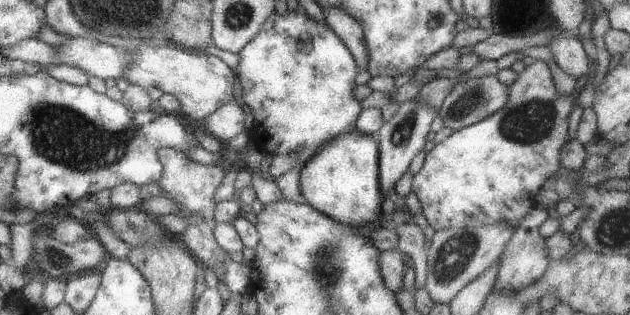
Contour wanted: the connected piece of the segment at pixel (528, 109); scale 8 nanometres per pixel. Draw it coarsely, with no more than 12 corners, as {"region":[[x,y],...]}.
{"region":[[542,60],[493,115],[429,149],[434,229],[515,229],[559,170],[567,115]]}

